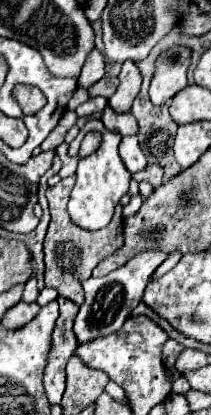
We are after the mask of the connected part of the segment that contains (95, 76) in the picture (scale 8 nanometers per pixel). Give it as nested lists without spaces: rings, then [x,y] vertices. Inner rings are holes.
[[[94,49],[82,67],[82,73],[78,77],[78,85],[82,89],[88,89],[90,85],[94,85],[102,77],[104,77],[104,55],[98,49]]]

